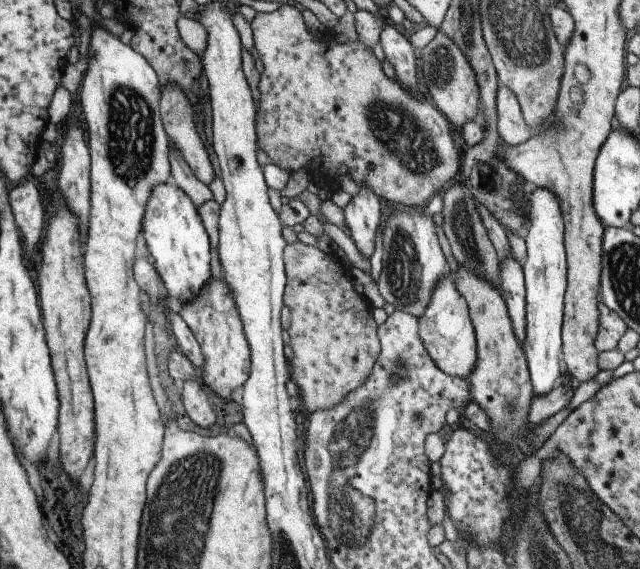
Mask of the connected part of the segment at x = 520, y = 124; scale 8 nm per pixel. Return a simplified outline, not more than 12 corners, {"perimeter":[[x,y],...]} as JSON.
{"perimeter":[[497,88],[497,134],[507,147],[532,138],[516,96]]}

